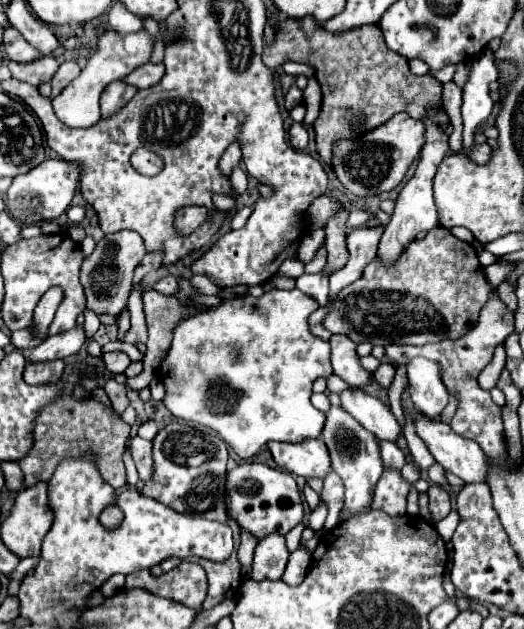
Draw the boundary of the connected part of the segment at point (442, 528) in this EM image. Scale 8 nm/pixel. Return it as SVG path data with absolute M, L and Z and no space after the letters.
M452 510L444 520L440 520L438 524L436 524L436 530L438 530L438 534L448 542L450 538L452 538L452 532L456 530L456 524L460 522L460 516L456 516L456 510Z

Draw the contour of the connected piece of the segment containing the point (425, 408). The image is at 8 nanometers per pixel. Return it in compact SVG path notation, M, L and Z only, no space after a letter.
M416 356L406 364L408 388L412 402L424 416L438 416L448 404L448 388L442 382L442 368L438 362Z

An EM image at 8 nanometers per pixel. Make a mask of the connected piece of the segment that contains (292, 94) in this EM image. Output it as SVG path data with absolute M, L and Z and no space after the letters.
M292 86L284 98L284 104L286 104L286 110L292 110L294 106L302 104L302 90L298 86Z

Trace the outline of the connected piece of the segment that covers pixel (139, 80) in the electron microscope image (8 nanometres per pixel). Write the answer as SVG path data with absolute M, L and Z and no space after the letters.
M142 64L140 68L132 70L128 76L124 76L122 80L138 90L150 88L152 84L156 84L160 78L164 76L164 64Z

